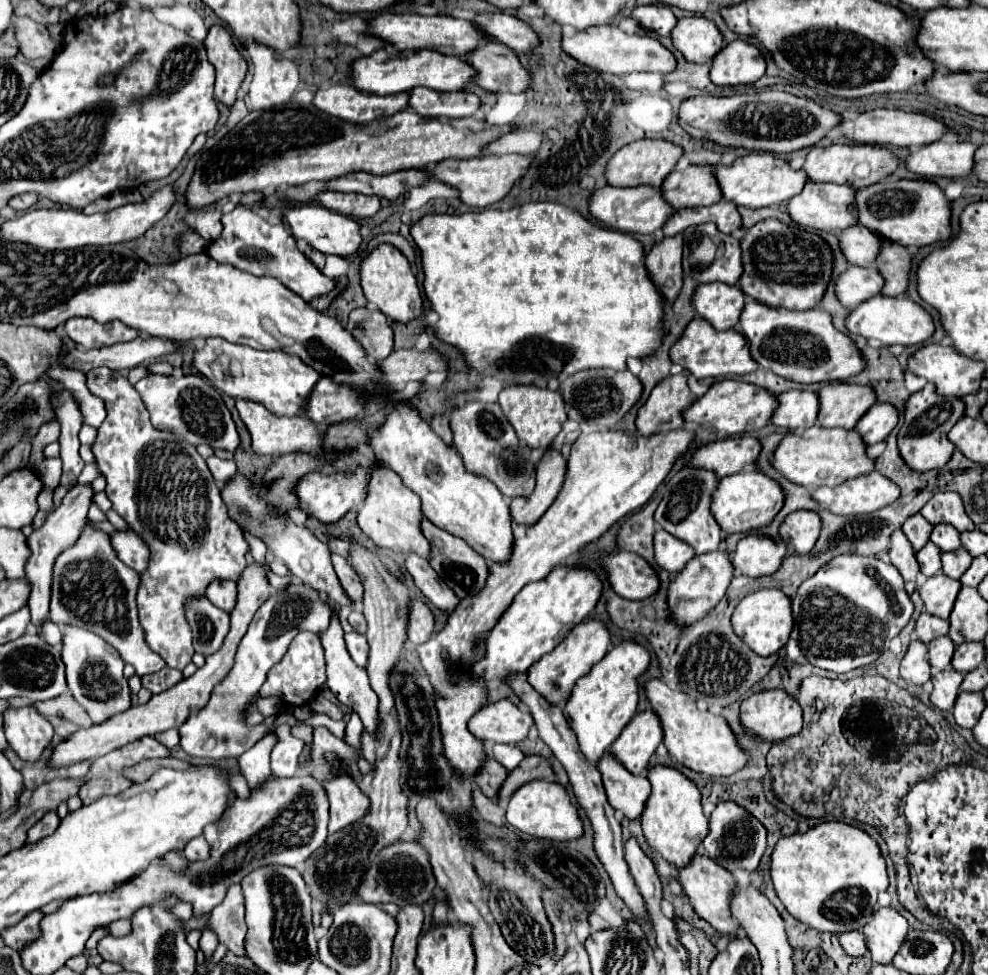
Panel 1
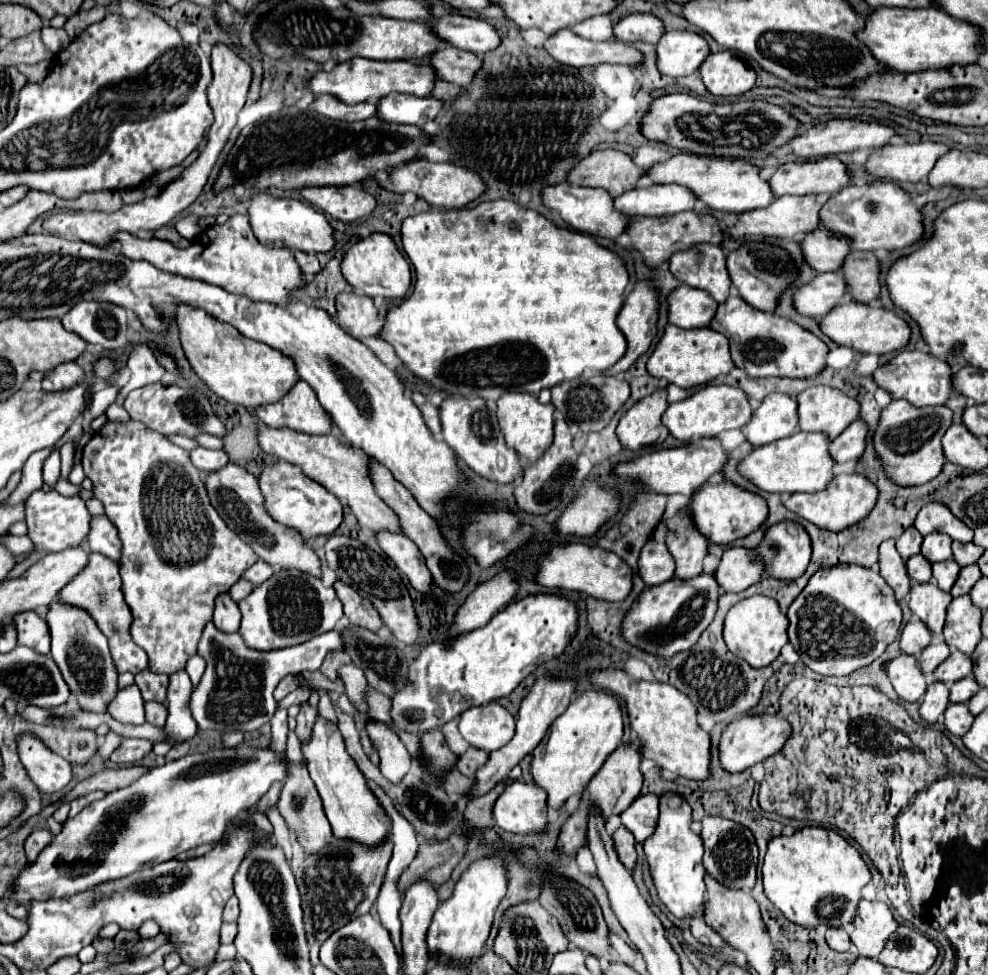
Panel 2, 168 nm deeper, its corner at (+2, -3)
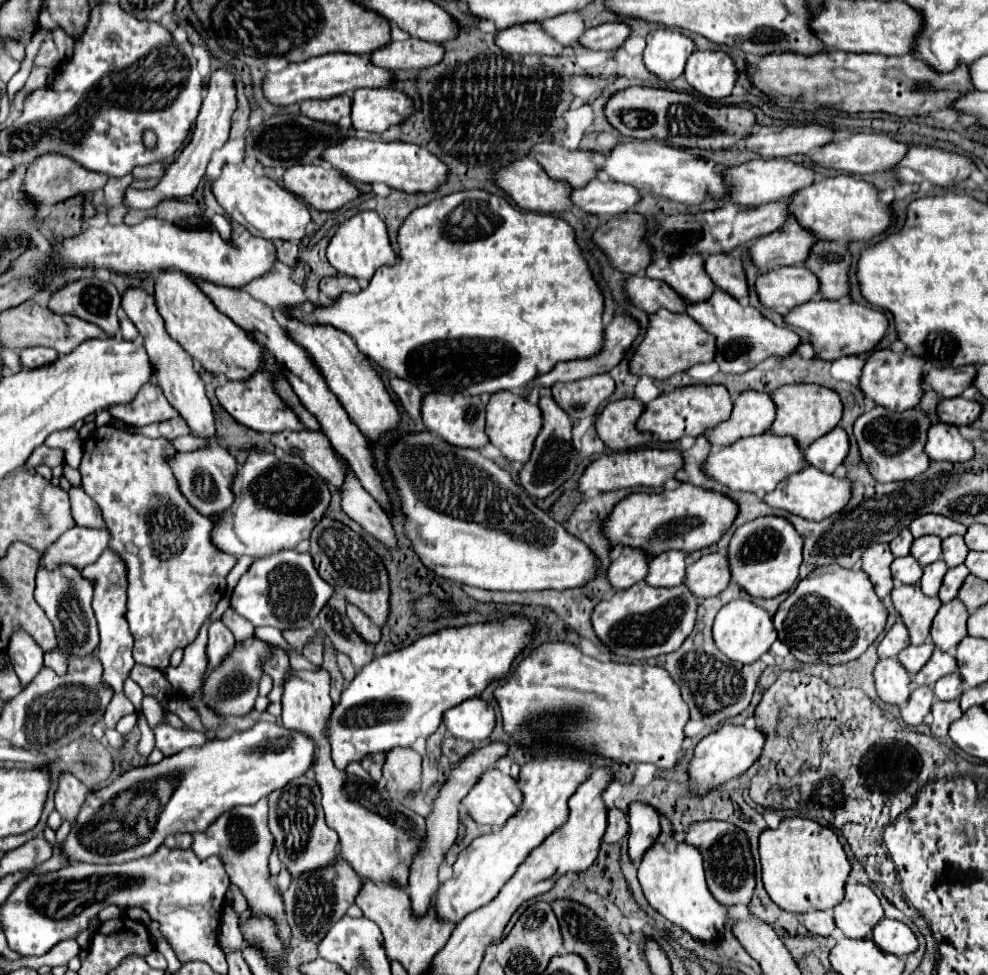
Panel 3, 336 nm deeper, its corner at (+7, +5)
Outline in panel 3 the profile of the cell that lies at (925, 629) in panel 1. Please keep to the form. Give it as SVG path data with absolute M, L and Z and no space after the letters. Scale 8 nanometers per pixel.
M896 622L882 638L878 646L878 654L880 658L892 658L892 656L898 656L908 646L910 646L910 632L902 622Z

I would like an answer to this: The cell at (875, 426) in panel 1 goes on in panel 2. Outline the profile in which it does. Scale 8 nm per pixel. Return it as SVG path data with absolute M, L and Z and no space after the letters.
M861 420L849 424L849 428L829 444L829 454L833 456L835 464L861 458L865 450L865 438L867 438L867 426Z

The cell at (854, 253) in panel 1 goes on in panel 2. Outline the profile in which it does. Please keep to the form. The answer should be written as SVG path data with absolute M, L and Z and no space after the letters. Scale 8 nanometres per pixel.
M817 228L801 240L801 250L803 250L803 260L817 272L837 272L843 266L845 256L851 252L851 242L845 242L845 236L837 236L825 228Z

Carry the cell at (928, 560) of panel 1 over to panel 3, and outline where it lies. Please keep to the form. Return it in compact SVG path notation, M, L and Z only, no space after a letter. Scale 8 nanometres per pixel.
M910 554L902 558L894 558L890 568L892 568L892 576L902 584L916 584L922 578L922 566Z

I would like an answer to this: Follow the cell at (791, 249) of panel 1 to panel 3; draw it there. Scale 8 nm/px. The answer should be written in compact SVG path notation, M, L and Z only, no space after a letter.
M716 254L706 258L706 272L714 280L714 284L732 294L732 298L746 298L748 296L748 280L740 258L732 254Z

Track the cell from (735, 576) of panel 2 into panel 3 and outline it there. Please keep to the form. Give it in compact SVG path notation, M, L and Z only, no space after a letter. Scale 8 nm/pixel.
M706 554L686 570L686 584L698 598L710 598L720 594L730 582L728 554Z

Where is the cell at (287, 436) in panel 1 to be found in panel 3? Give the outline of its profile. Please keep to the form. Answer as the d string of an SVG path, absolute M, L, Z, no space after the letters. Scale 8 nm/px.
M282 430L282 432L272 434L270 442L274 446L282 448L286 454L300 456L328 484L342 490L342 484L344 484L348 470L344 468L344 462L340 462L338 454L332 450L324 432L318 432L318 430L302 430L302 432Z

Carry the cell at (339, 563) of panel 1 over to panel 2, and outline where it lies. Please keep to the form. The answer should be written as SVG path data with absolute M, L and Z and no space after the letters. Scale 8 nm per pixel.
M339 580L335 582L335 590L337 590L337 596L339 596L341 604L343 604L345 616L347 616L353 624L357 624L357 626L361 626L361 628L367 628L367 630L371 630L371 632L379 632L379 630L381 630L383 622L381 622L377 610L373 608L373 604L369 604L369 600L361 598L351 586L345 586L345 584L339 582Z

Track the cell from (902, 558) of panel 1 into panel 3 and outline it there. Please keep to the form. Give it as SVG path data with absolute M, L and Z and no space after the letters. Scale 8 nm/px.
M888 544L868 546L868 550L864 550L862 554L862 570L870 574L874 590L880 598L886 598L892 592L892 572L890 572L892 560L894 556Z

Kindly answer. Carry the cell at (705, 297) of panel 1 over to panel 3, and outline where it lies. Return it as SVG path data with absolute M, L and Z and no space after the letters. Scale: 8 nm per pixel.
M628 276L626 294L636 308L648 314L658 312L660 308L666 308L670 312L686 312L688 308L688 302L684 302L684 298L680 298L672 286L646 276Z

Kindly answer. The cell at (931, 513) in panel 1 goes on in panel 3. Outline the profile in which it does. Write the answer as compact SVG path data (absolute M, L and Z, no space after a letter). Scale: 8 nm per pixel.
M924 514L910 524L910 532L914 534L914 538L926 536L926 534L936 534L940 538L948 538L952 534L964 536L966 526L960 522L954 522L952 518L944 518L940 514Z

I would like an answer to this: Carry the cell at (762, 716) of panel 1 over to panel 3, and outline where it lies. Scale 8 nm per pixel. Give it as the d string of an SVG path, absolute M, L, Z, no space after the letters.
M726 724L722 728L718 728L716 732L708 734L706 738L700 740L700 744L696 746L694 758L690 762L690 780L692 784L698 784L698 790L690 790L690 794L700 794L704 796L708 790L724 784L726 780L740 776L742 772L746 772L754 760L760 756L762 748L764 748L766 736L764 730L754 728L754 730L746 730L740 724Z

